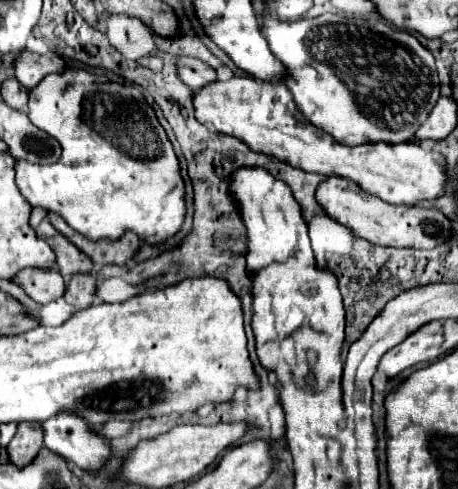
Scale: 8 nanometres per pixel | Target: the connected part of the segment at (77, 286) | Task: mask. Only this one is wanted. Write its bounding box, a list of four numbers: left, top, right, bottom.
[64,274,96,310]

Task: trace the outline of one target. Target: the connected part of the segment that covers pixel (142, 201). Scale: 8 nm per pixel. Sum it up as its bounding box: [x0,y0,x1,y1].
[16,68,186,244]

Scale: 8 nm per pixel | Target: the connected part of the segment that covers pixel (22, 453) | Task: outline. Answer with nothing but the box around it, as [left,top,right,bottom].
[8,424,42,468]

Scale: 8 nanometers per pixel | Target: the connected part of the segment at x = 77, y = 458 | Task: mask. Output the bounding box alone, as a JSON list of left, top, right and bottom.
[42,416,108,470]

